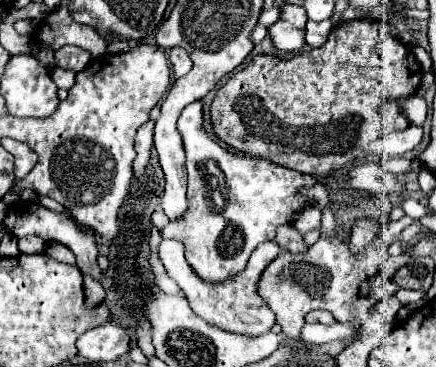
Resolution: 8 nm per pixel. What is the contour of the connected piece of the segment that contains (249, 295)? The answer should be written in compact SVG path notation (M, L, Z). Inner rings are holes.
M177 240L161 242L157 254L159 254L159 260L163 262L167 274L185 292L185 296L189 300L189 306L197 316L201 316L205 322L209 322L211 326L217 326L225 332L235 332L235 334L243 334L243 336L249 336L249 338L257 338L261 334L267 334L271 330L271 326L275 324L275 316L273 316L271 308L265 304L265 300L261 300L261 296L257 292L257 284L259 284L261 274L269 266L269 262L273 262L279 252L281 252L281 248L275 242L261 244L251 254L251 258L247 262L247 268L239 276L229 280L229 284L203 284L201 280L197 280L197 276L193 276L193 270L185 262L181 242L177 242Z

